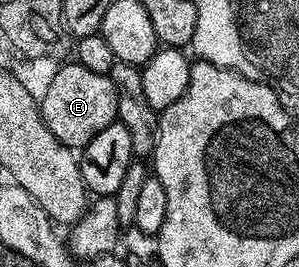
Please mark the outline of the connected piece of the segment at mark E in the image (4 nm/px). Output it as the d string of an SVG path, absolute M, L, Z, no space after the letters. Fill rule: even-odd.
M70 60L50 78L46 91L40 94L40 109L44 124L64 144L75 152L81 152L92 140L92 136L104 132L118 116L118 97L109 74L92 72L76 60Z

